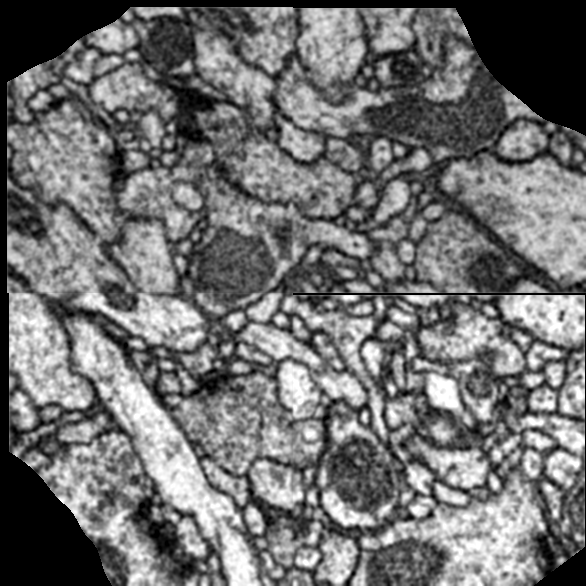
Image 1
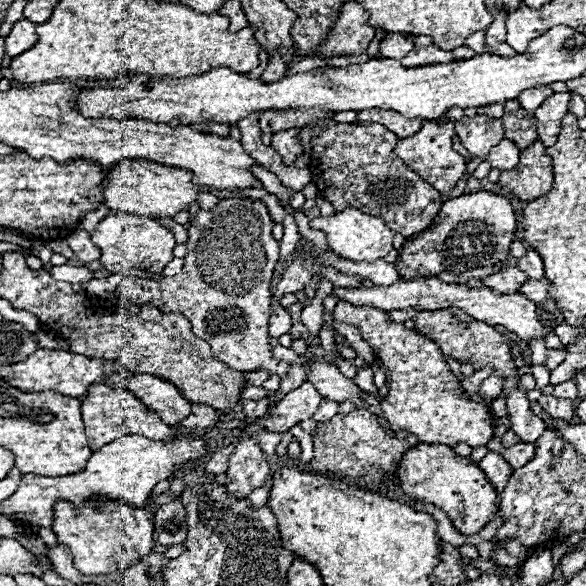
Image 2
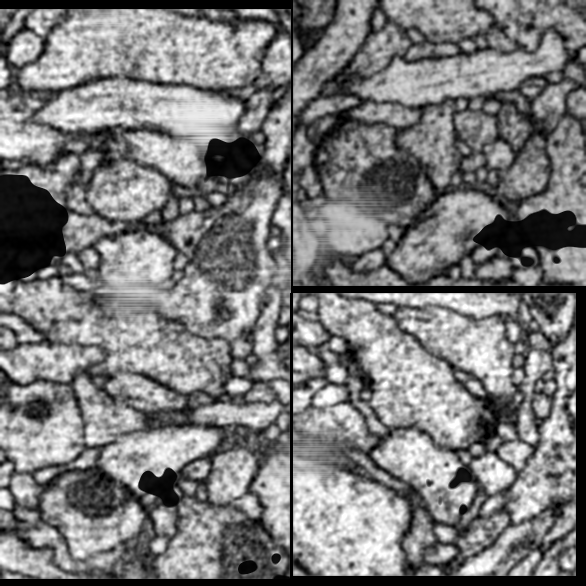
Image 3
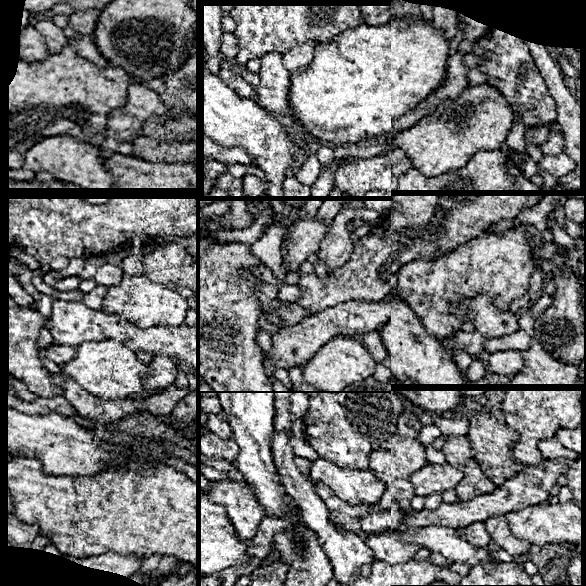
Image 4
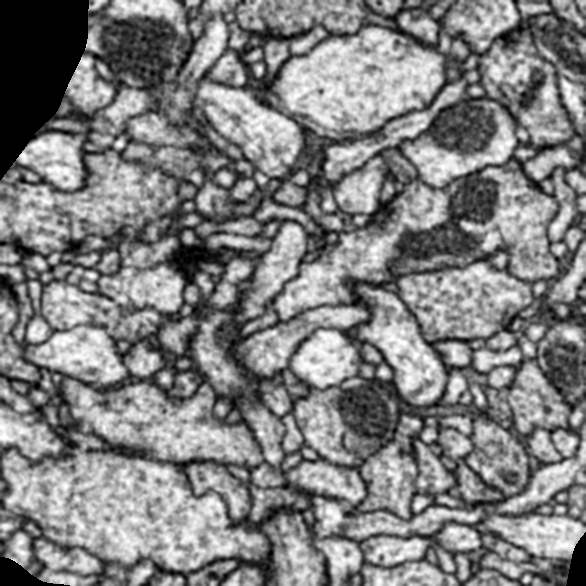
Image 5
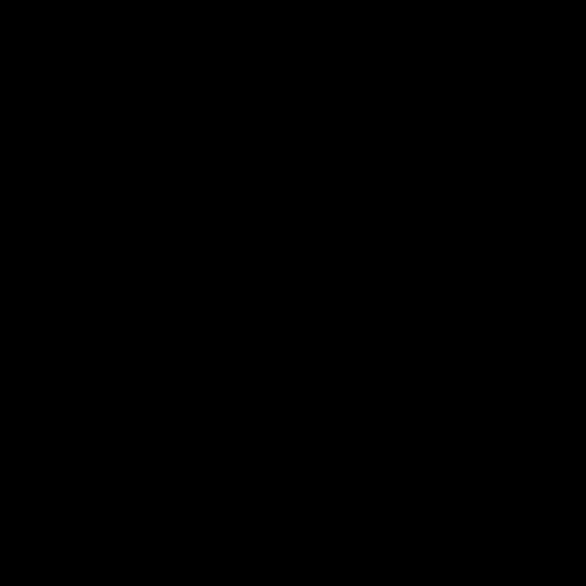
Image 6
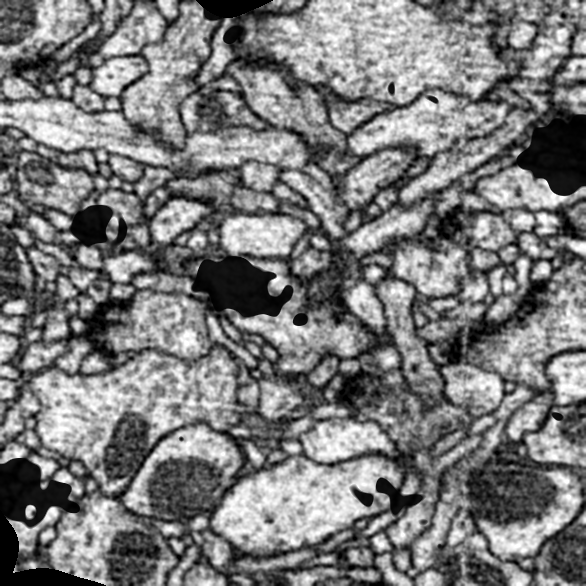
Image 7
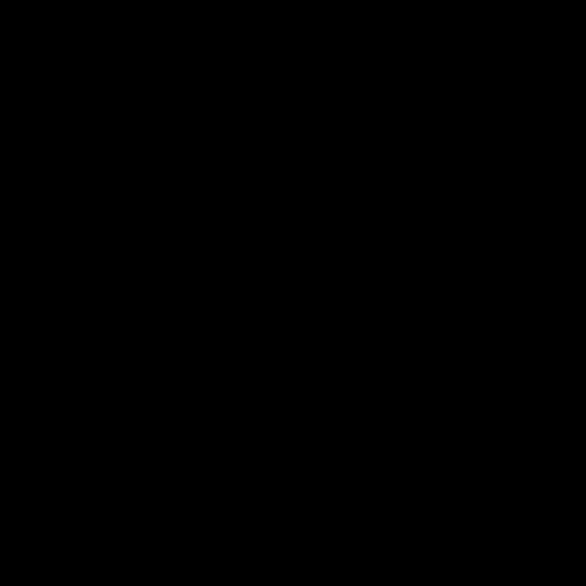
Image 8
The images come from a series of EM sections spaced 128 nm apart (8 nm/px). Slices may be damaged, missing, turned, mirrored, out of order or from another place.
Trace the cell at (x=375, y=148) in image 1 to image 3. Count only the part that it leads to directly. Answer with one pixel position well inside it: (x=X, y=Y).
(x=198, y=471)

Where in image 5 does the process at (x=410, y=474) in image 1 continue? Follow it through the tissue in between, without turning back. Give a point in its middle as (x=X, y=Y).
(x=455, y=353)

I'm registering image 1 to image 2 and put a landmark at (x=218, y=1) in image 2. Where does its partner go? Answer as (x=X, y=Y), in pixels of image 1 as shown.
(x=24, y=409)

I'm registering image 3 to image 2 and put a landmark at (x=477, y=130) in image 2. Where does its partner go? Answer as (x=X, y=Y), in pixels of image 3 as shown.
(x=476, y=123)

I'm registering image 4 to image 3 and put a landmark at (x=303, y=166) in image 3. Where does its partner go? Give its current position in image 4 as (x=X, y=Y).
(x=286, y=415)

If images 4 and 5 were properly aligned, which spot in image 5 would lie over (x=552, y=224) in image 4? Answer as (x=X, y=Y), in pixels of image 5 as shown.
(x=557, y=240)

